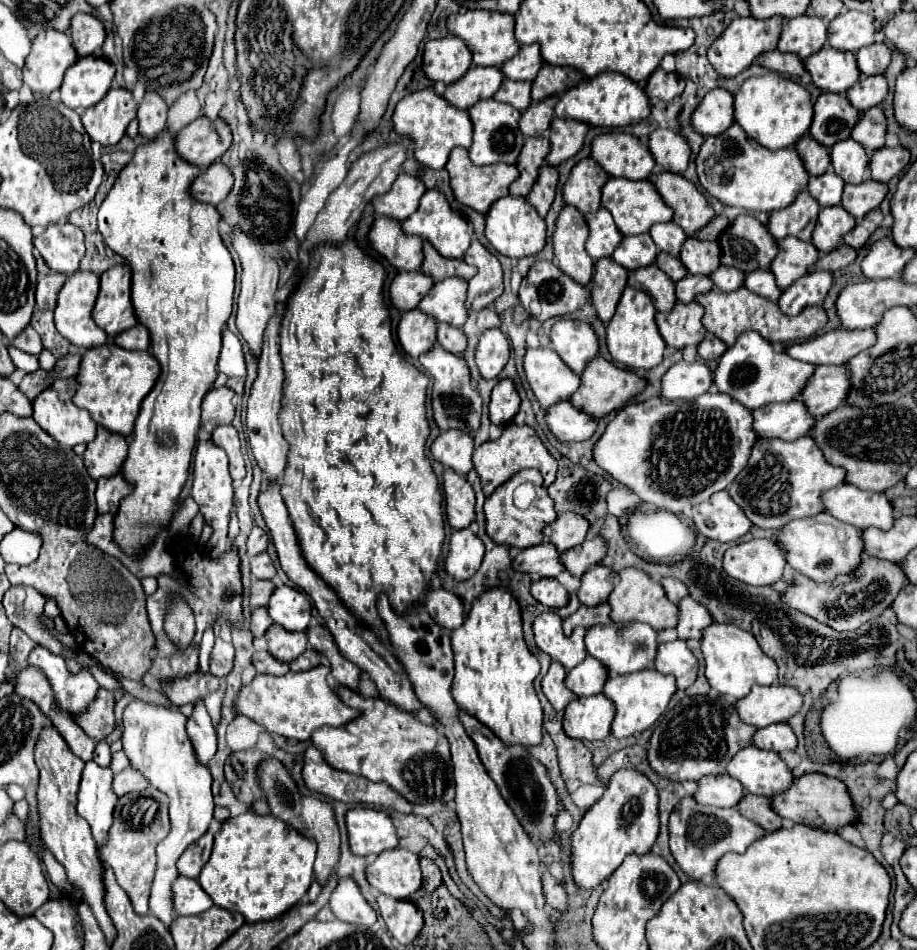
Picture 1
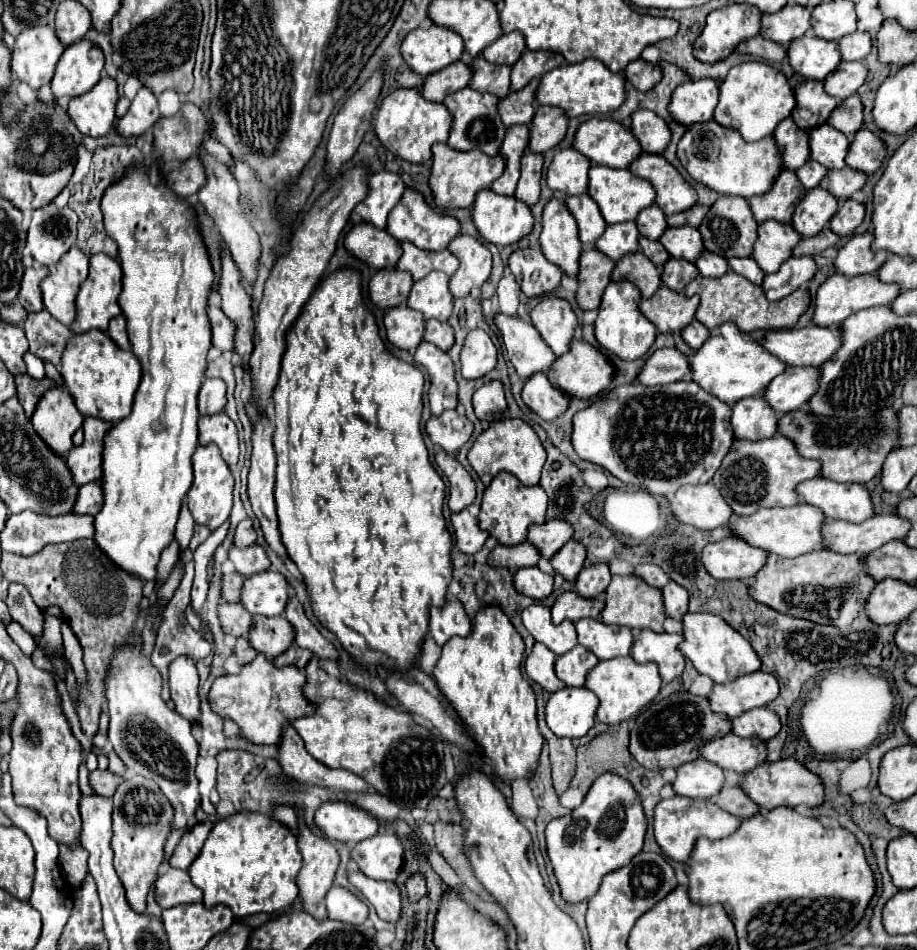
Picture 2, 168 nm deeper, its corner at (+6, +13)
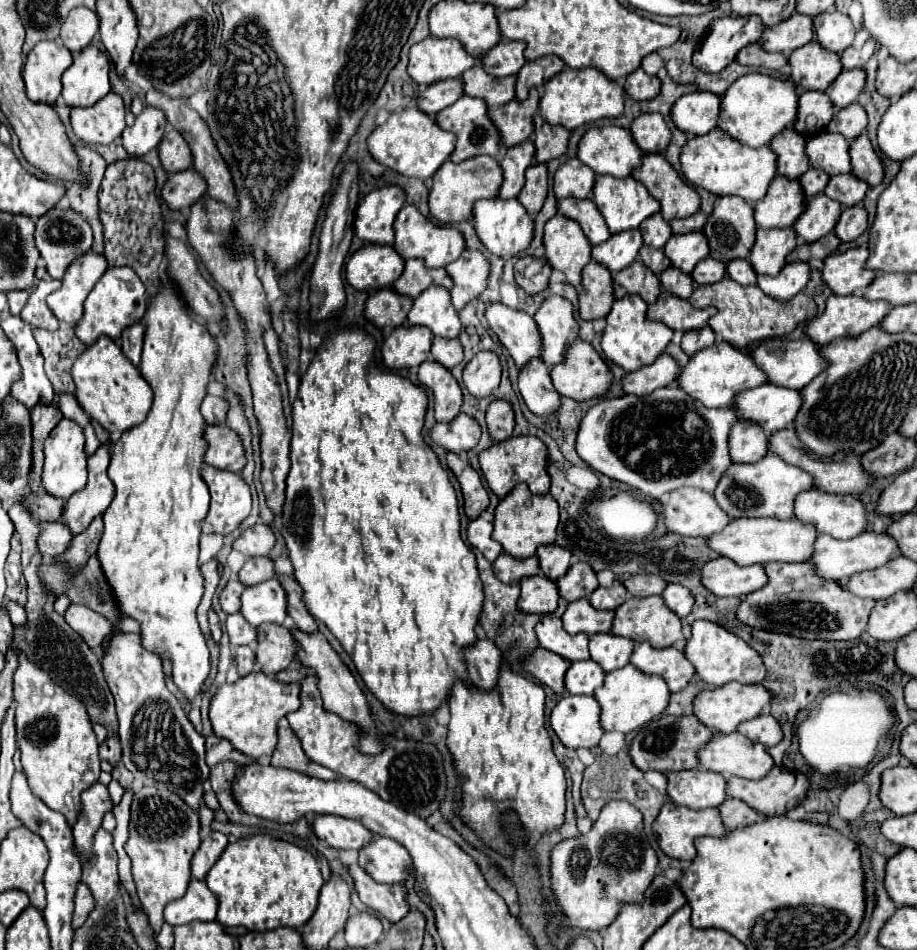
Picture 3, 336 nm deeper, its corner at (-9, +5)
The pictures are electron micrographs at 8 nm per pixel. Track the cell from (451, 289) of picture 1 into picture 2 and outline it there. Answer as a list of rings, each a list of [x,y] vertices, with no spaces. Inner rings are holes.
[[[432,271],[412,285],[406,305],[424,315],[424,319],[448,321],[452,313],[454,297],[448,291],[448,277],[440,271]]]

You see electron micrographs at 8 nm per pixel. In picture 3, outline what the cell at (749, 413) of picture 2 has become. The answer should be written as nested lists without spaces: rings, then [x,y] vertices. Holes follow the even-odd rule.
[[[743,419],[733,425],[729,435],[729,447],[731,459],[735,463],[755,463],[769,453],[763,427],[759,427],[757,423],[743,423]]]

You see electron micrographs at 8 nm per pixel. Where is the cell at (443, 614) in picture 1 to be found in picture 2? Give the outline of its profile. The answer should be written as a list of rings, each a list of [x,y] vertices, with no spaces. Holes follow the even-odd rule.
[[[446,601],[442,609],[432,609],[430,615],[430,635],[438,645],[444,645],[454,635],[468,637],[472,633],[472,621],[468,619],[464,607],[456,601]]]

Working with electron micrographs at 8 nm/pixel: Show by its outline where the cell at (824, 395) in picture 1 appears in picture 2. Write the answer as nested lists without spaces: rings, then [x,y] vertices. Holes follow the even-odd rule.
[[[786,367],[786,371],[776,375],[762,391],[762,397],[776,415],[802,409],[804,403],[808,403],[808,395],[816,391],[816,375],[818,367]]]

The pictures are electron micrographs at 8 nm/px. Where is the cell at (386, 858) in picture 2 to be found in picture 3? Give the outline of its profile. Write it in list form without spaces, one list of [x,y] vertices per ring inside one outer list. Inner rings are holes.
[[[375,837],[367,847],[359,849],[359,865],[379,883],[403,883],[411,869],[411,855],[393,839]]]

